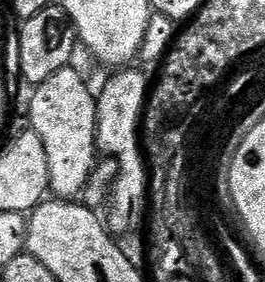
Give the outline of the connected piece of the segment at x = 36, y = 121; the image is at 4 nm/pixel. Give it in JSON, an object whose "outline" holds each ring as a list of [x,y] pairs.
{"outline":[[[67,67],[56,71],[33,90],[30,97],[29,128],[40,139],[46,156],[48,189],[55,198],[74,199],[90,184],[95,172],[94,157],[98,153],[98,103],[90,94],[86,81]]]}

